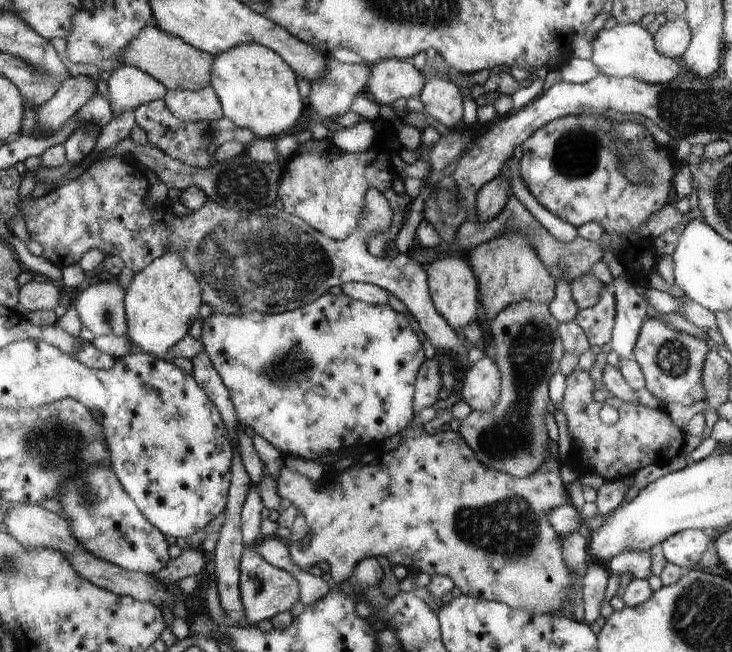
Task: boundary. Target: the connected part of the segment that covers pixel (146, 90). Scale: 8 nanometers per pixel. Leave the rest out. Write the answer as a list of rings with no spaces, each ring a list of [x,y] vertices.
[[[118,66],[107,80],[114,115],[133,111],[140,105],[160,100],[169,90],[153,76],[136,67]]]

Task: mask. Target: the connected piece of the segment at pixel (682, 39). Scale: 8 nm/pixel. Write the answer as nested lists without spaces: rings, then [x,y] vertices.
[[[684,17],[665,22],[653,35],[660,54],[680,60],[691,41],[691,30]]]

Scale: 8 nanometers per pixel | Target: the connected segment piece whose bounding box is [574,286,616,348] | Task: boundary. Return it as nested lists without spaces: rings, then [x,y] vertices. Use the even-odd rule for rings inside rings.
[[[604,288],[598,304],[587,309],[579,309],[575,320],[587,334],[589,346],[604,346],[611,339],[616,316],[615,298]]]

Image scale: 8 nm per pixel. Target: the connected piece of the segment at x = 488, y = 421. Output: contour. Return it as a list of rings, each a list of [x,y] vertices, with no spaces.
[[[531,300],[508,306],[491,320],[490,328],[497,352],[495,363],[501,376],[499,401],[488,412],[472,411],[461,421],[459,433],[487,467],[524,478],[534,474],[548,458],[548,434],[542,422],[542,412],[548,402],[548,382],[554,372],[558,372],[558,362],[564,354],[561,334],[558,334],[558,321],[550,312],[549,305]]]

